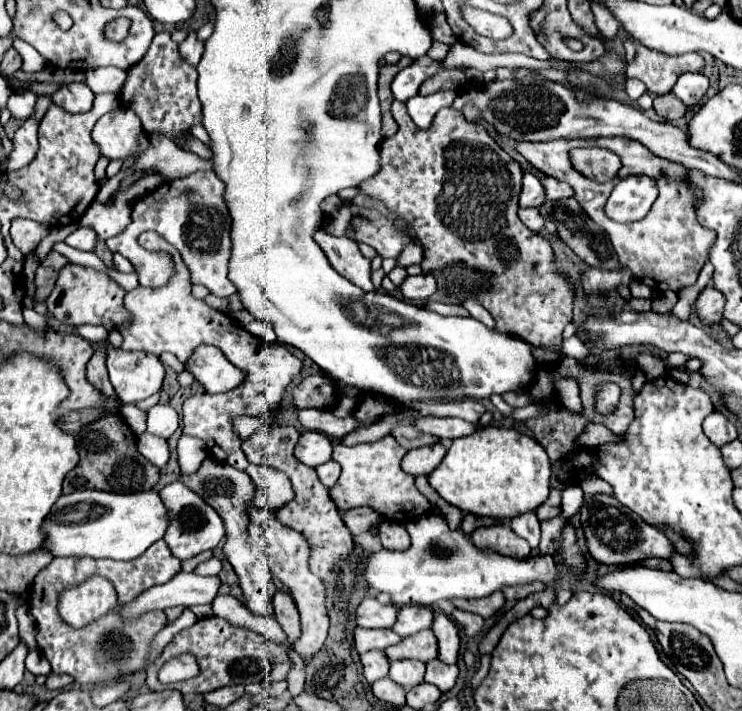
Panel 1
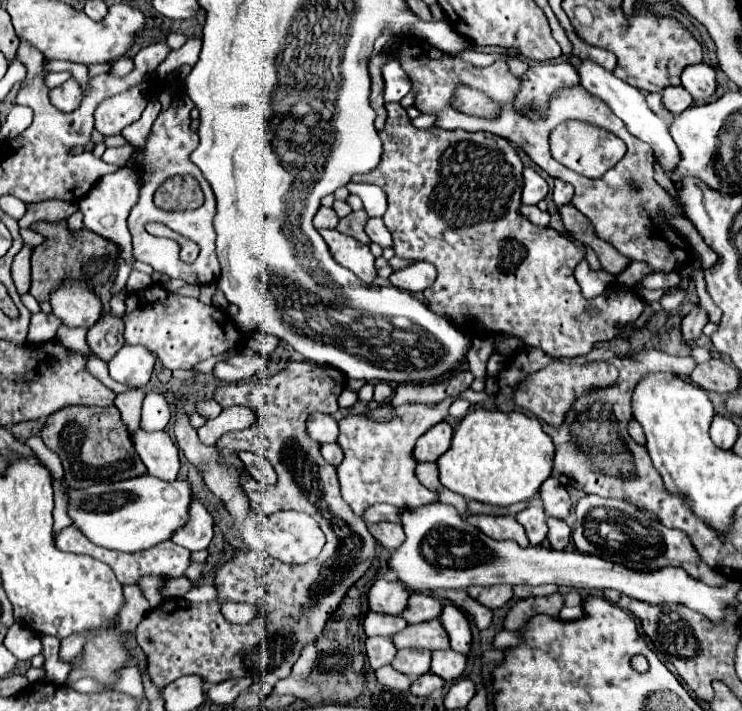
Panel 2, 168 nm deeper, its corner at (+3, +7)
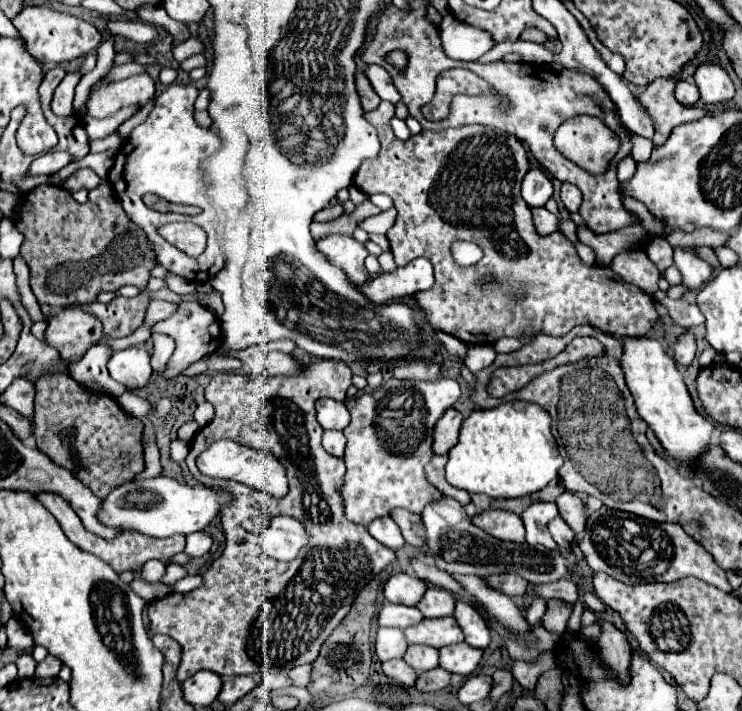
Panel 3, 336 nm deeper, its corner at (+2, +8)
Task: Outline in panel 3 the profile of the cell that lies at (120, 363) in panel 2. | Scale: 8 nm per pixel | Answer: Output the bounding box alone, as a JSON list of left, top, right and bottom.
[109,348,153,390]

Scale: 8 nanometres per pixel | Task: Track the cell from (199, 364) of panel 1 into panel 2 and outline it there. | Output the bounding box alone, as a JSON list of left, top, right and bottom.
[214,353,266,383]

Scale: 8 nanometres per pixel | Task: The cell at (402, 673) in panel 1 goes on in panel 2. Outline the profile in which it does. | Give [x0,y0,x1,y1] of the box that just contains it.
[392,649,430,679]

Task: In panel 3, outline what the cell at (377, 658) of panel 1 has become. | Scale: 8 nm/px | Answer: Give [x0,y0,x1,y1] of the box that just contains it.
[375,628,407,662]

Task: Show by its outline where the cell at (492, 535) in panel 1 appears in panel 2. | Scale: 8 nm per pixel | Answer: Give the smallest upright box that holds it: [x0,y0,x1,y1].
[468,515,530,547]

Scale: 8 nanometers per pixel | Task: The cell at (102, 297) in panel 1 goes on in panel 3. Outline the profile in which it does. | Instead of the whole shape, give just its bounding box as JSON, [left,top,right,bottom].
[47,306,103,360]

